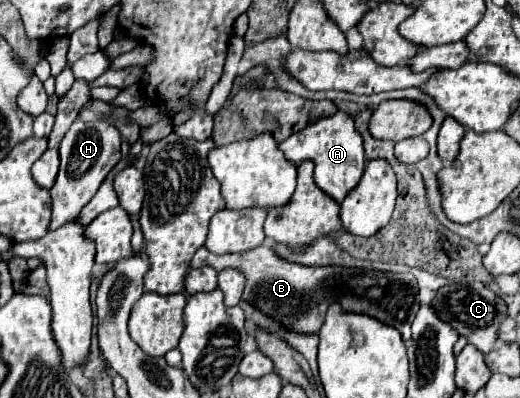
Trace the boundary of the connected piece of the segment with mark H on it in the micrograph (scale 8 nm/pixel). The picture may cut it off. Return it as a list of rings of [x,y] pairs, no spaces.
[[[76,120],[60,142],[60,172],[50,190],[52,194],[52,222],[50,230],[74,220],[80,210],[90,202],[90,198],[100,188],[102,180],[122,158],[120,154],[120,132],[112,124],[94,124]]]

